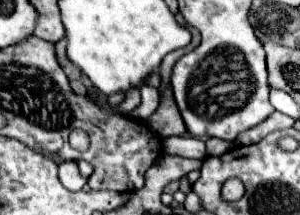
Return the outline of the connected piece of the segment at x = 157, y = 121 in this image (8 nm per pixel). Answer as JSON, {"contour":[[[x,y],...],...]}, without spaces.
{"contour":[[[170,86],[162,92],[160,96],[160,106],[158,110],[148,118],[150,128],[154,130],[154,134],[158,134],[160,138],[168,138],[168,136],[182,136],[186,134],[186,124],[180,116],[180,110],[174,102],[172,90]]]}

